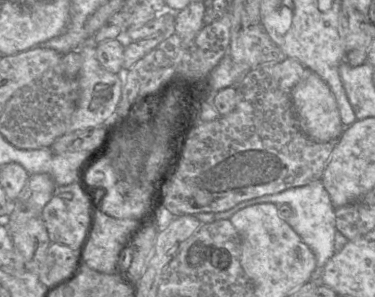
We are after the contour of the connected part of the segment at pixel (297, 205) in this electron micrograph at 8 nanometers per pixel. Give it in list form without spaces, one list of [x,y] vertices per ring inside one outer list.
[[[321,180],[313,181],[305,186],[290,188],[277,194],[265,195],[243,201],[229,210],[215,213],[214,221],[230,219],[235,213],[246,207],[263,203],[273,203],[275,205],[287,204],[291,207],[292,215],[285,221],[314,253],[316,257],[316,268],[312,273],[312,281],[320,281],[325,264],[335,254],[334,238],[337,231],[335,208]]]

